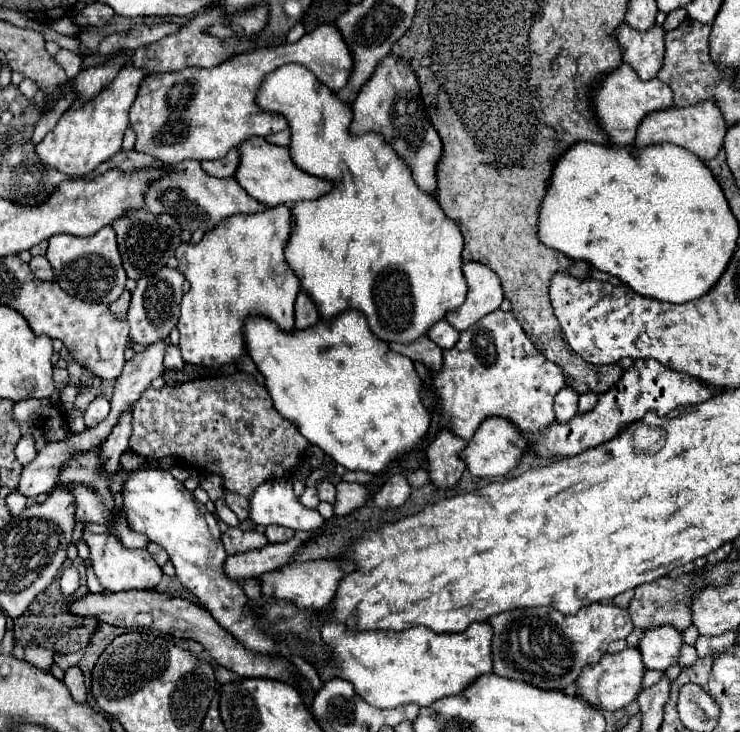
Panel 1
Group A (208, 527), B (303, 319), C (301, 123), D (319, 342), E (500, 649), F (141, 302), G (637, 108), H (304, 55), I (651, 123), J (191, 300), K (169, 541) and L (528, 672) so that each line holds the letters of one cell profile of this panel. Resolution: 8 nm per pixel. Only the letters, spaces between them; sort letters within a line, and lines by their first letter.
A K
B
C
D
E L
F
G
H
I
J

